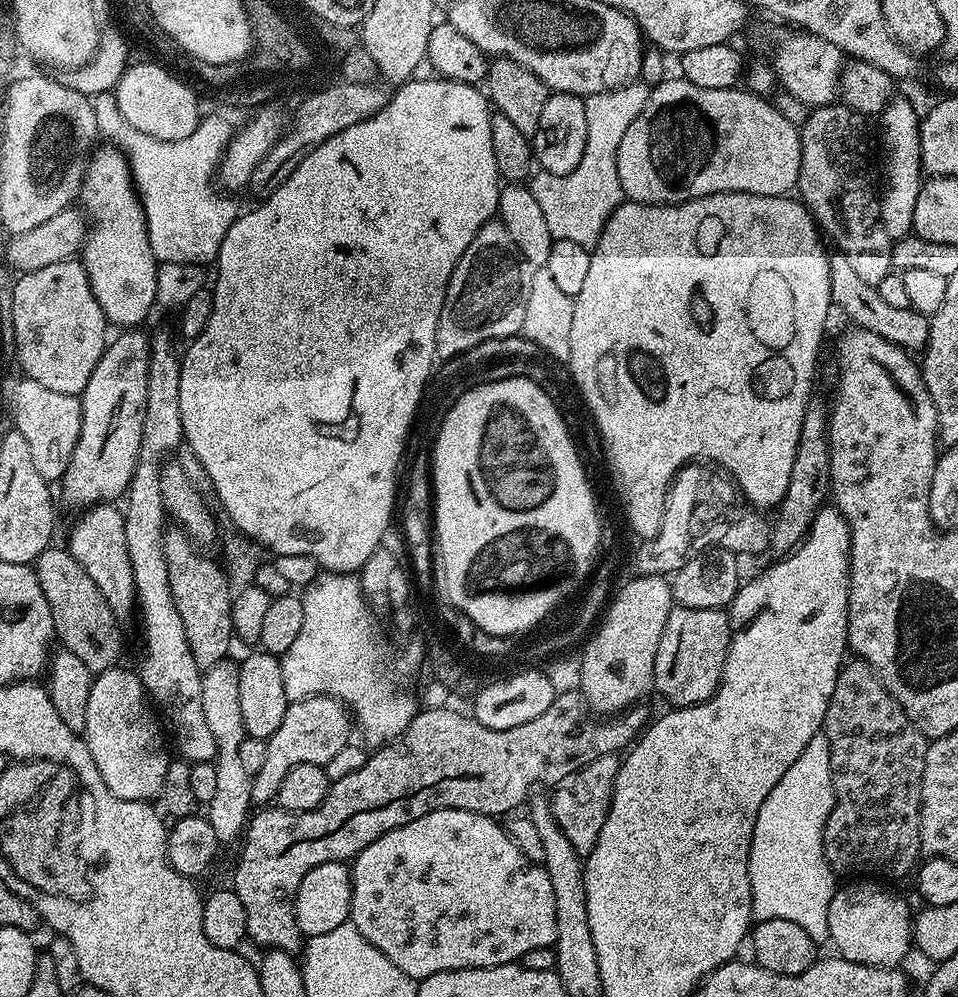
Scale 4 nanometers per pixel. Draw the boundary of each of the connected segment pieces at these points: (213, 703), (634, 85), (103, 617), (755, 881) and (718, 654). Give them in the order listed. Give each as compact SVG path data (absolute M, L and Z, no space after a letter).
M231 659L219 660L209 665L203 673L202 708L206 724L214 736L216 756L213 764L217 771L217 785L211 802L206 806L206 818L214 829L217 843L236 841L247 827L252 810L252 777L243 769L238 749L247 732L242 722L242 706L239 703L239 665Z
M636 80L620 89L585 97L587 140L582 161L570 174L540 170L544 172L537 171L531 177L534 202L538 202L545 215L553 240L575 242L588 251L595 248L610 214L625 201L621 182L618 181L618 146L634 118L645 108L650 92L651 87L647 83Z
M49 546L34 565L38 586L42 586L46 602L50 602L55 639L64 640L63 647L78 654L78 658L82 658L83 664L93 674L117 667L121 663L120 651L124 648L123 642L120 641L121 621L114 614L114 610L110 610L106 598L102 598L102 590L94 586L90 574L82 570L82 566L69 554L67 547L56 547Z
M817 734L806 742L806 750L798 754L794 766L778 778L778 786L766 794L766 802L762 802L754 822L748 869L752 914L757 921L782 918L802 926L812 940L829 939L830 898L837 890L838 881L824 856L824 827L835 797L830 774L830 746L823 734Z
M673 607L666 618L666 630L662 630L662 638L658 642L658 654L654 654L652 682L655 691L660 691L669 700L669 705L677 708L689 708L706 702L724 677L732 634L732 622L727 611Z

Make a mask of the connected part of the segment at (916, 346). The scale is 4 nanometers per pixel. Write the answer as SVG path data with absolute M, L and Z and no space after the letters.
M833 251L829 255L830 262L830 294L833 305L857 328L865 328L882 338L886 338L891 344L896 344L900 348L912 354L923 353L928 346L928 326L929 317L913 308L902 310L901 308L890 306L883 300L882 294L876 292L876 286L870 282L862 282L858 274L854 274L854 269L850 267L850 261L841 254Z

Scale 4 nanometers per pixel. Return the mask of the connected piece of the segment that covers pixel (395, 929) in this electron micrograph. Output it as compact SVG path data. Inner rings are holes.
M439 808L422 818L414 818L414 822L406 822L406 826L398 826L382 838L370 842L362 851L355 853L350 864L352 874L352 914L350 922L402 974L406 974L414 981L430 978L430 974L442 974L450 970L463 968L493 968L499 964L515 964L523 961L529 950L551 948L556 942L556 919L554 918L554 886L550 886L550 878L546 874L543 863L526 858L518 846L508 837L505 825L499 819L483 816L470 810L454 810L453 808Z

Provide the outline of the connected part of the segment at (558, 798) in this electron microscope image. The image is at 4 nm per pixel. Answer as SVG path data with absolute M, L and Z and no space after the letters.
M616 754L594 758L594 762L582 766L560 784L555 785L553 792L556 793L551 793L550 803L554 818L562 834L570 838L570 846L574 846L578 853L592 852L598 842L598 834L602 834L606 814L612 805L612 791L618 778L620 762L621 757Z

